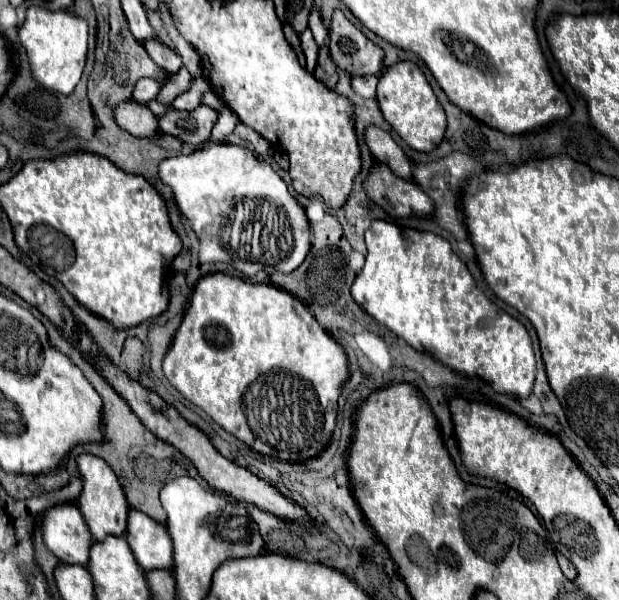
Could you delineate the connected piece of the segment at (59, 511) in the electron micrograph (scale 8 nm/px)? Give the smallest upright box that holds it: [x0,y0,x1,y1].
[41,505,93,567]

